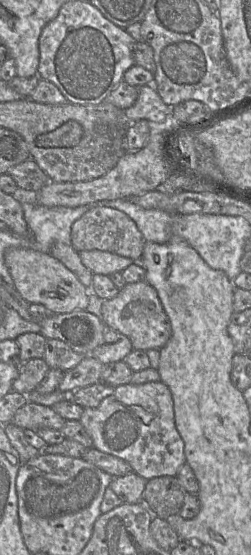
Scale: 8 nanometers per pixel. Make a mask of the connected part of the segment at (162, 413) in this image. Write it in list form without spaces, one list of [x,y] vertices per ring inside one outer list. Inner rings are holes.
[[[162,381],[119,385],[98,407],[84,408],[79,421],[91,437],[93,448],[125,460],[131,466],[132,472],[145,480],[160,476],[177,476],[180,467],[186,463],[184,442],[175,426],[172,394]]]

